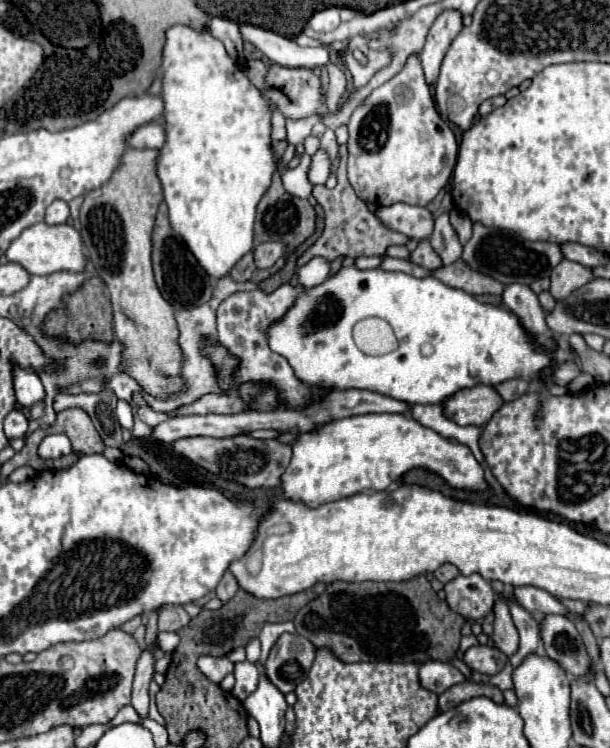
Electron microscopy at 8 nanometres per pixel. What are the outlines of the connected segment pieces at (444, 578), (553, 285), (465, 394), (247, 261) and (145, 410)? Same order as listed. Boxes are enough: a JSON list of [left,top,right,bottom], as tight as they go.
[[434,565,460,583],[550,259,594,301],[446,385,504,425],[230,253,284,281],[134,393,168,425]]

